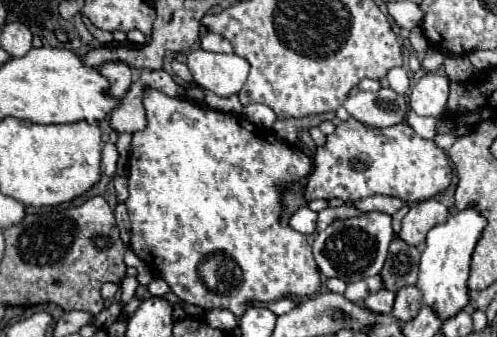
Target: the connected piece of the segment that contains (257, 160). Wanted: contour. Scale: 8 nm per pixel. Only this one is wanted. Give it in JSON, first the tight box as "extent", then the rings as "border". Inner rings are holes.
{"extent":[125,88,321,318],"border":[[[149,88],[145,92],[143,104],[147,110],[147,126],[145,126],[145,130],[133,134],[133,146],[131,146],[131,154],[129,154],[129,198],[125,200],[129,218],[131,218],[131,248],[133,248],[133,252],[141,260],[145,260],[153,272],[161,274],[161,278],[171,286],[171,290],[187,304],[195,304],[203,310],[225,308],[225,310],[231,310],[237,318],[241,318],[245,314],[245,310],[251,306],[251,302],[275,302],[275,300],[283,300],[287,296],[305,298],[305,296],[317,294],[319,286],[321,286],[321,278],[319,278],[319,268],[317,268],[317,264],[313,260],[313,252],[311,252],[313,236],[295,232],[289,224],[281,222],[283,192],[289,186],[293,186],[297,180],[311,174],[311,168],[313,168],[311,158],[305,152],[301,152],[297,146],[285,144],[271,130],[257,128],[243,116],[225,114],[225,112],[219,112],[213,108],[205,108],[205,106],[195,104],[187,98],[171,98],[171,96],[161,94],[159,90]],[[209,254],[215,254],[215,268],[197,268]]]}

